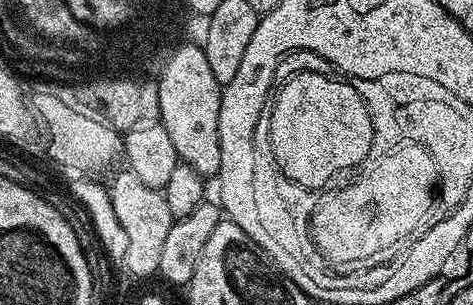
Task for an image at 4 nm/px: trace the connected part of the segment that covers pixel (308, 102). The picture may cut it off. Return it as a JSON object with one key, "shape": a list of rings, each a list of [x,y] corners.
{"shape":[[[300,72],[275,93],[270,108],[270,145],[276,148],[286,172],[305,189],[325,189],[336,174],[358,167],[371,149],[374,123],[370,111],[349,81],[338,79],[318,72]]]}

